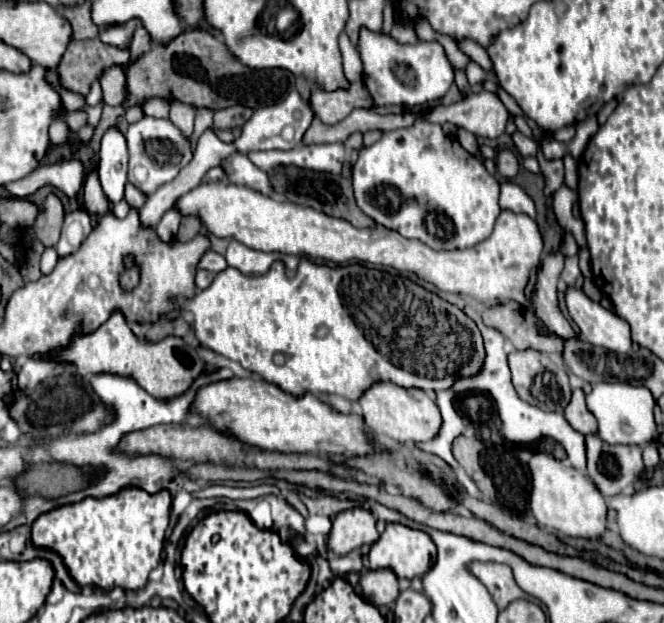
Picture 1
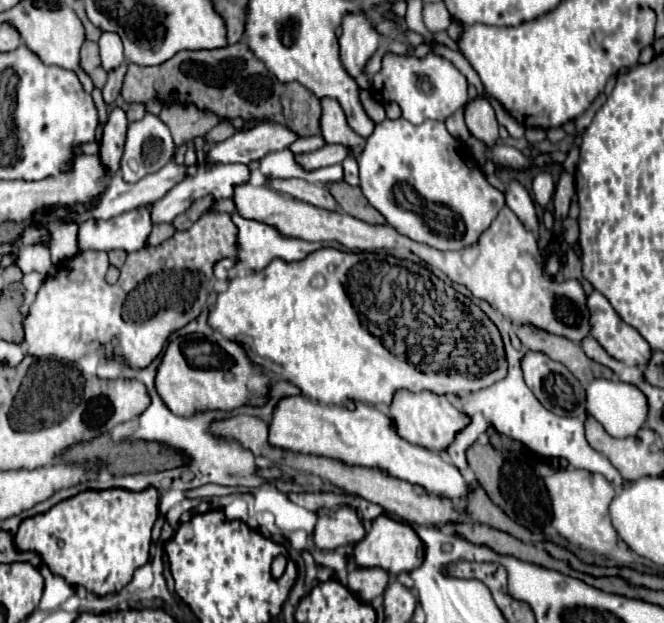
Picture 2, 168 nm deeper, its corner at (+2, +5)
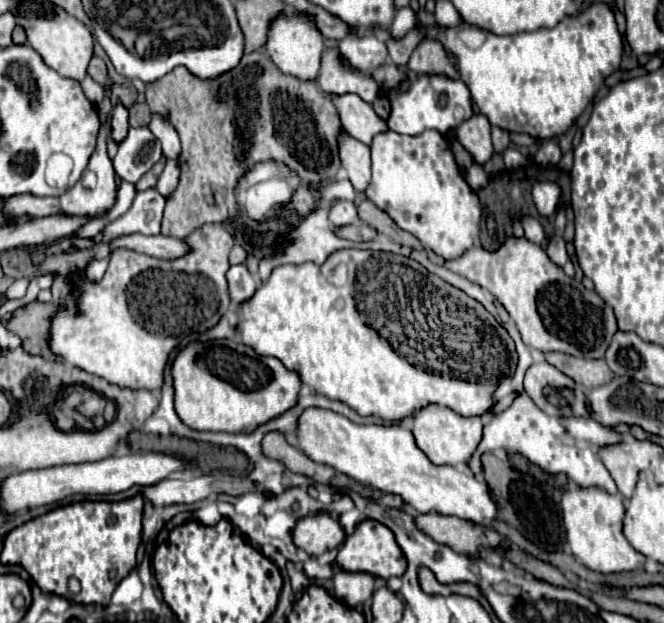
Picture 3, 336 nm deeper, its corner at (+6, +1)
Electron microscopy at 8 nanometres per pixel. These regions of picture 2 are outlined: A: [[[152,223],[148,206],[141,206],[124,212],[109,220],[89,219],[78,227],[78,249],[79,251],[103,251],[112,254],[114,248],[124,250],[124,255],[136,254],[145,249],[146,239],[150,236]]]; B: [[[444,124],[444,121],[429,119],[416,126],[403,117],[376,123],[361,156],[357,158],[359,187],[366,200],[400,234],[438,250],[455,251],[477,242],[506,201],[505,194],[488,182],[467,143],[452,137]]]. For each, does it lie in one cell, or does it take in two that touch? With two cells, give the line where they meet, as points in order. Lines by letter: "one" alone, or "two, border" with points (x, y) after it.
A: one
B: one

